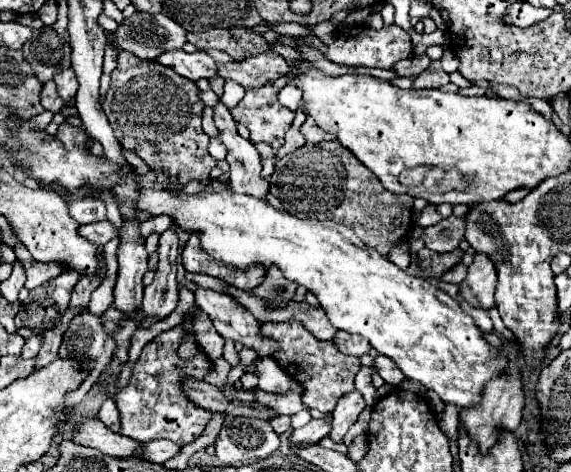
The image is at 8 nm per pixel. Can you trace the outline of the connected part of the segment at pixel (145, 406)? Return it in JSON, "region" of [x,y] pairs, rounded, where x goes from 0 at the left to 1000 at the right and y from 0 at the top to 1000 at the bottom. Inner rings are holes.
{"region":[[[308,689],[305,697],[280,706],[270,722],[263,722],[249,739],[221,824],[210,824],[203,833],[203,862],[214,888],[210,922],[249,934],[249,939],[270,934],[270,930],[298,930],[305,939],[329,943],[357,913],[361,867],[329,850],[326,833],[319,828],[319,807],[322,807],[319,799],[333,794],[347,807],[357,807],[361,790],[371,782],[371,769],[368,761],[361,761],[354,739],[347,739],[347,756],[315,761],[308,744],[312,744],[312,731],[322,722],[322,710],[326,710],[326,697],[319,689]],[[280,739],[291,739],[291,756],[284,752]]]}

